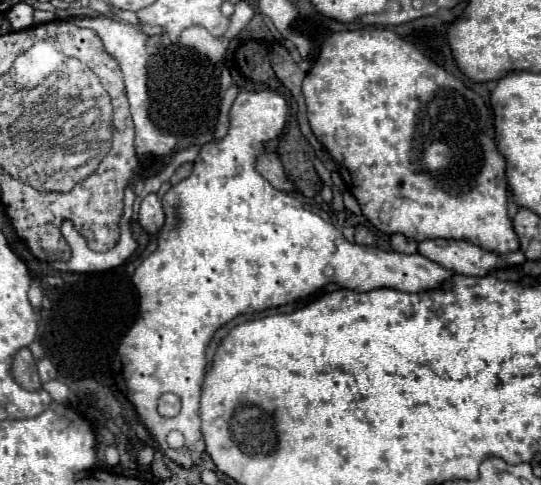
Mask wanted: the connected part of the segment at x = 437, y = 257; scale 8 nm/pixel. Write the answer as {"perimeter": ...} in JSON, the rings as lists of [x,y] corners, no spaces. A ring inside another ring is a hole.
{"perimeter":[[[423,240],[419,242],[419,254],[441,264],[445,270],[465,276],[485,276],[495,266],[511,266],[525,262],[521,250],[511,252],[503,258],[465,240]]]}

